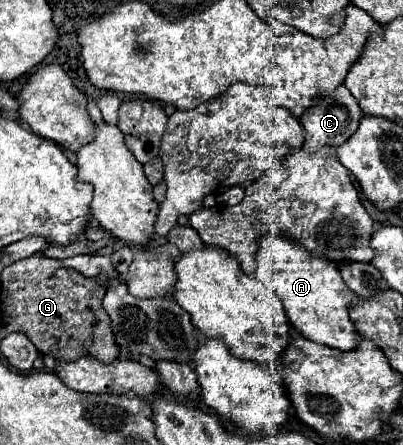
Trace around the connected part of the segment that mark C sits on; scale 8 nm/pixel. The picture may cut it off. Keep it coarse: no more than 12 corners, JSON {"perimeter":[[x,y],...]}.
{"perimeter":[[345,84],[303,116],[303,148],[341,146],[361,108]]}

